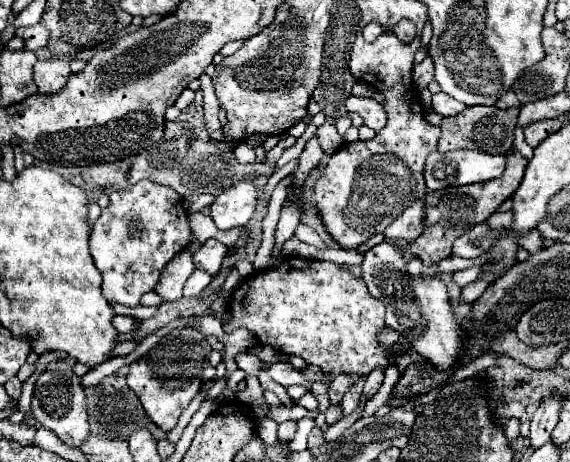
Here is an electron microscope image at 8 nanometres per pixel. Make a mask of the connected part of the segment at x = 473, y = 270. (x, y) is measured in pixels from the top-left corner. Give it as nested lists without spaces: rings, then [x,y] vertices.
[[[475,266],[461,271],[457,271],[453,275],[453,281],[463,288],[466,285],[476,281],[477,278],[479,277],[480,272],[481,272],[480,266]]]

